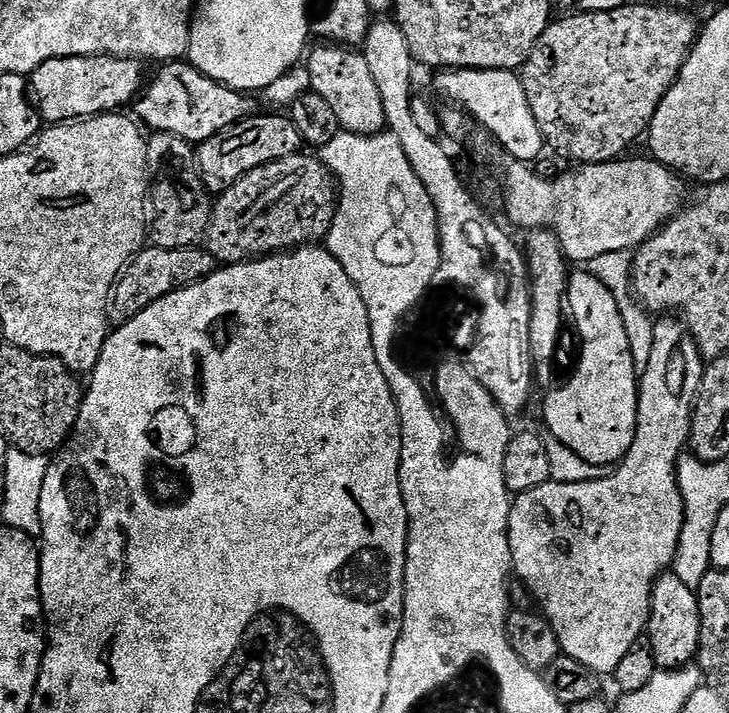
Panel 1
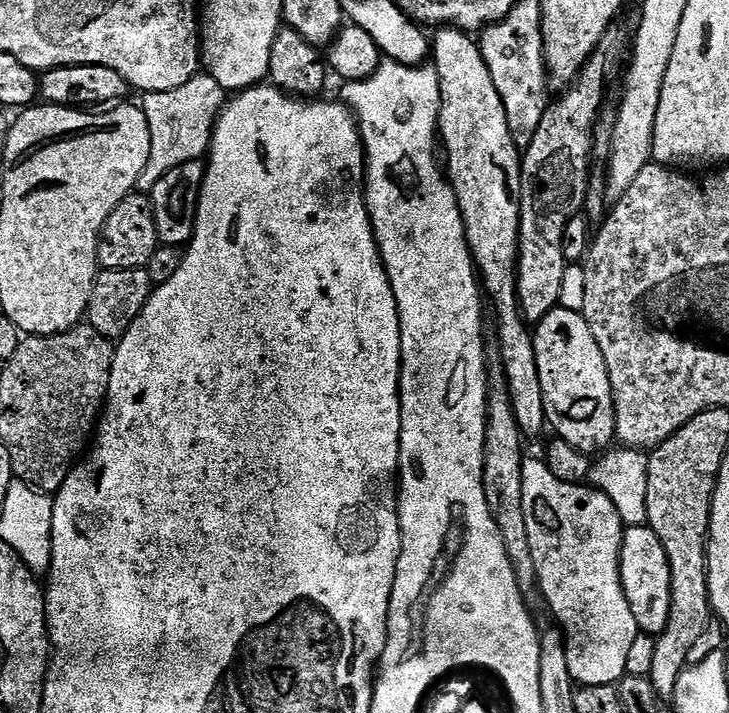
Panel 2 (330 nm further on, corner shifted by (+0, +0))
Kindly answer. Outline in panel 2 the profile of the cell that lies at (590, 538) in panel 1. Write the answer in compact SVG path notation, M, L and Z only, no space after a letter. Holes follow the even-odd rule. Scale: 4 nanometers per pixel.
M525 459L522 466L522 510L526 514L526 538L530 538L530 554L534 554L534 570L538 570L540 595L556 615L568 645L568 661L573 681L580 686L619 685L626 675L626 657L640 627L630 614L624 587L620 581L620 551L626 527L606 498L606 494L584 484L567 484L550 474L543 459Z

